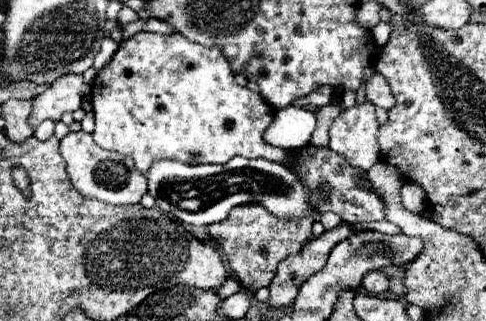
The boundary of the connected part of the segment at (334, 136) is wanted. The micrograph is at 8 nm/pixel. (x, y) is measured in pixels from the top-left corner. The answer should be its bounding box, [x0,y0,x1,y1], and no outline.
[329,102,379,170]

